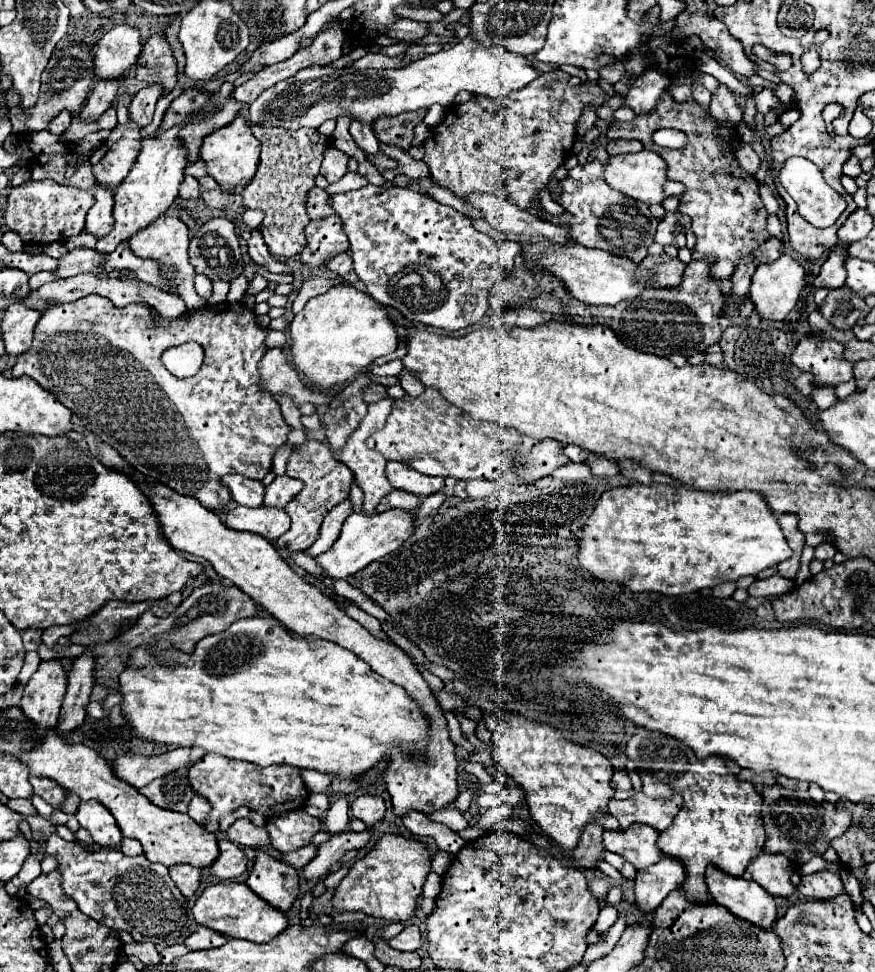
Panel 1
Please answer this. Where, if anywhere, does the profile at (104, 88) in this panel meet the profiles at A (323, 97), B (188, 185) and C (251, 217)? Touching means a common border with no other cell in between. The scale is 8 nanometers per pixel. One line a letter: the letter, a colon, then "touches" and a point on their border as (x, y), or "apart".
A: apart
B: apart
C: apart

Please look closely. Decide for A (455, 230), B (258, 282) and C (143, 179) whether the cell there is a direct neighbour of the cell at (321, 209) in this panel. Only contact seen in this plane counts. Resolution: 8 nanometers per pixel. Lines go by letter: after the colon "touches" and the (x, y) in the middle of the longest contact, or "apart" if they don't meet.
A: touches (329, 204)
B: apart
C: apart

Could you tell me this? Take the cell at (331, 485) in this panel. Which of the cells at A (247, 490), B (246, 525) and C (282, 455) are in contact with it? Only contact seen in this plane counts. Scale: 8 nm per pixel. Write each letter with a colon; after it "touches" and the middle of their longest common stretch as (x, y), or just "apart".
A: apart
B: touches (289, 525)
C: touches (288, 460)

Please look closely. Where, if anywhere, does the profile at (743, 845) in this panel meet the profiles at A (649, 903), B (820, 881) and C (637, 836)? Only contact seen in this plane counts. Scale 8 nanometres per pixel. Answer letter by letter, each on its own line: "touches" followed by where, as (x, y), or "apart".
A: touches (681, 864)
B: apart
C: touches (657, 846)

